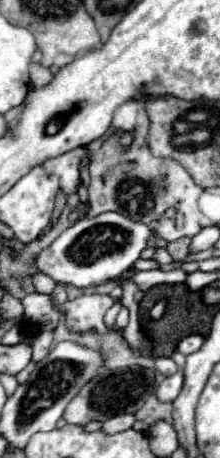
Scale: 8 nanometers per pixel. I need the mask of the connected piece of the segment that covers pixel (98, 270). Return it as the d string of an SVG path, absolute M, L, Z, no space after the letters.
M114 211L84 217L68 227L48 249L40 253L38 269L56 283L74 285L78 289L92 289L108 281L122 281L122 275L140 259L152 237L156 237L156 233L150 225Z

